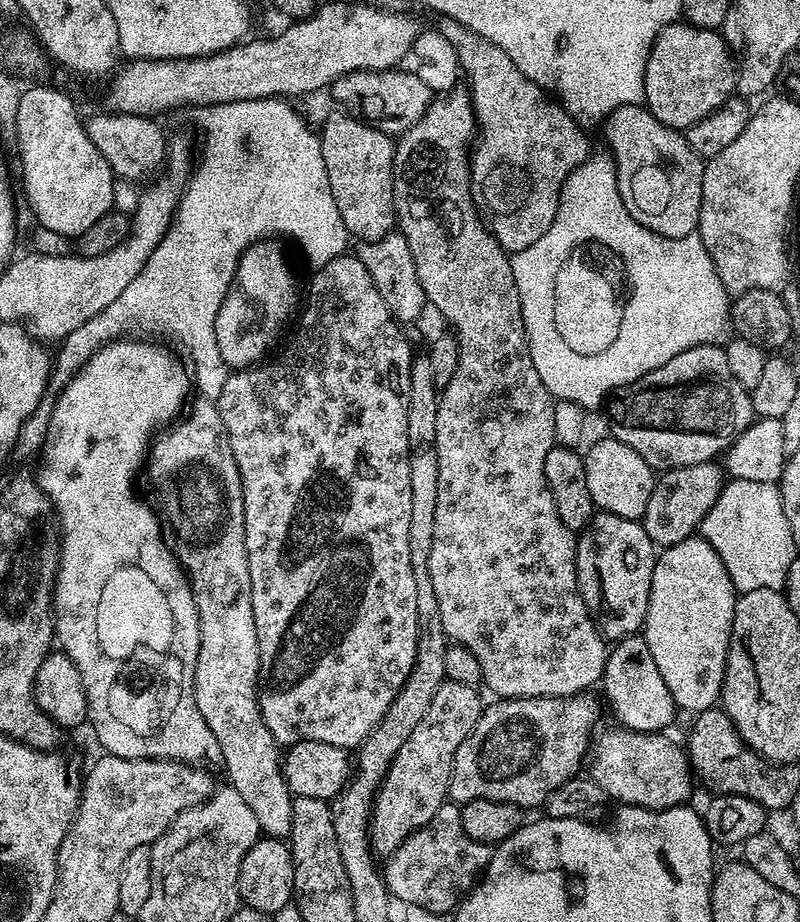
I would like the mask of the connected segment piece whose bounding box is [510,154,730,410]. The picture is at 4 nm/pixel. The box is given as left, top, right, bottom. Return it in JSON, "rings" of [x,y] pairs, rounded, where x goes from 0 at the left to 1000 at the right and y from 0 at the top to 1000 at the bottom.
{"rings":[[[736,168],[708,193],[700,203],[698,228],[693,232],[693,241],[688,241],[688,249],[668,262],[668,267],[658,267],[658,271],[639,274],[640,292],[643,293],[643,310],[648,310],[648,323],[653,328],[653,349],[658,354],[658,367],[663,375],[663,388],[668,388],[668,401],[673,401],[673,410],[683,419],[683,423],[696,435],[721,437],[731,445],[739,445],[756,437],[771,421],[791,416],[798,410],[823,401],[838,388],[853,384],[874,373],[899,374],[913,360],[913,319],[903,310],[898,302],[898,293],[883,271],[874,254],[853,258],[833,258],[814,252],[803,245],[799,238],[788,228],[783,228],[778,210],[770,196],[770,179],[759,168]]]}

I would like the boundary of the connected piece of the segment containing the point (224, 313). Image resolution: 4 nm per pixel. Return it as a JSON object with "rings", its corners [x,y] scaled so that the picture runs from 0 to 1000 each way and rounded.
{"rings":[[[340,258],[321,260],[300,277],[290,312],[273,336],[273,377],[286,400],[314,399],[326,394],[341,381],[340,372],[349,367],[350,355],[364,345],[365,337],[366,343],[371,337],[370,304],[355,283],[354,271],[345,265],[349,264]]]}

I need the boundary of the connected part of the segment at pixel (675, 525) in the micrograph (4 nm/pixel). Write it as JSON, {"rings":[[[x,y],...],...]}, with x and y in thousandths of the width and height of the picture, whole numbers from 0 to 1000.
{"rings":[[[895,501],[834,509],[821,520],[803,561],[805,574],[814,586],[821,593],[831,594],[866,580],[893,549],[895,541],[900,539],[906,524],[906,509]]]}

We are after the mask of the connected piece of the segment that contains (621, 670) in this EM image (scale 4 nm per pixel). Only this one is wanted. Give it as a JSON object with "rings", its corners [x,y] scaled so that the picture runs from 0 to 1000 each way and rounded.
{"rings":[[[804,689],[784,690],[764,700],[755,723],[754,746],[754,758],[758,764],[760,758],[766,774],[786,794],[829,795],[830,789],[848,775],[843,757],[833,740],[828,740],[828,731],[823,731],[823,721],[813,710],[813,701],[808,701]]]}

